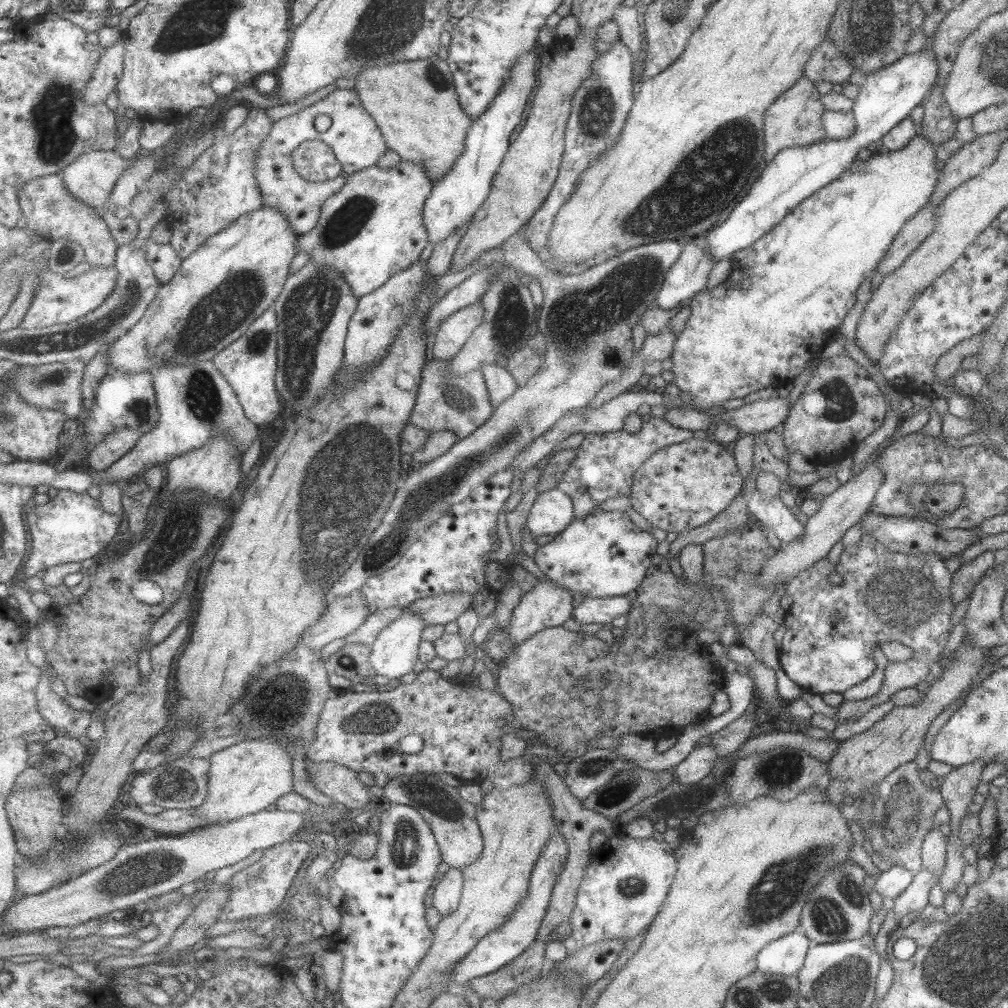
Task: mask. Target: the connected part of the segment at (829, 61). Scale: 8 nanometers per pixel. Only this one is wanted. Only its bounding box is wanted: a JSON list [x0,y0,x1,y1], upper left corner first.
[804,34,855,86]

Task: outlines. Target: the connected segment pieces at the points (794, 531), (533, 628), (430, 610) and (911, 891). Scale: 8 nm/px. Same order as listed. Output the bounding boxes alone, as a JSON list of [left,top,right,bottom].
[[748,492,805,543],[510,579,574,651],[410,592,474,625],[892,869,940,923]]

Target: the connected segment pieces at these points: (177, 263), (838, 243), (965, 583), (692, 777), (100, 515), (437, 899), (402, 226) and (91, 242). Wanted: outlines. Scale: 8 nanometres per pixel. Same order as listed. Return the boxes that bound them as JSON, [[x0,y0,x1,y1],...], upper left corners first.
[[145,240,185,285],[670,129,938,411],[950,550,995,604],[675,743,720,784],[22,490,125,579],[434,867,464,919],[298,160,436,297],[20,173,121,267]]

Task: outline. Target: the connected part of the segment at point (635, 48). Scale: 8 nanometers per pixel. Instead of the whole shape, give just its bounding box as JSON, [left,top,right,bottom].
[613,4,643,60]

